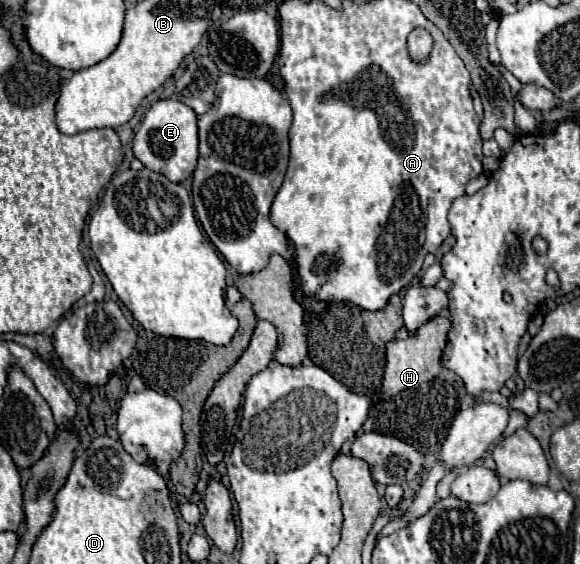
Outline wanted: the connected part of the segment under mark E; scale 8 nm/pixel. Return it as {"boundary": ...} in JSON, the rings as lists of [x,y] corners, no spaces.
{"boundary":[[[160,99],[156,101],[138,133],[134,135],[134,145],[132,145],[134,157],[150,171],[162,173],[168,181],[174,183],[182,183],[184,179],[188,179],[196,167],[198,161],[198,127],[196,127],[196,113],[186,107],[184,103],[176,101],[176,99]]]}

